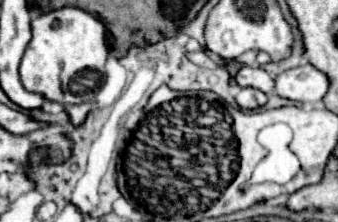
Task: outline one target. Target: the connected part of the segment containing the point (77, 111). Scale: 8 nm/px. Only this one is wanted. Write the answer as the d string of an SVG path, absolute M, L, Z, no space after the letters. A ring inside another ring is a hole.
M82 103L82 105L66 105L64 109L68 111L68 115L70 115L72 123L74 123L74 125L80 125L80 123L84 121L84 117L86 117L86 113L88 113L90 105L88 105L88 103Z

